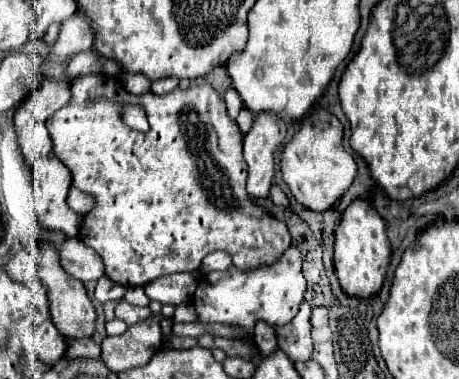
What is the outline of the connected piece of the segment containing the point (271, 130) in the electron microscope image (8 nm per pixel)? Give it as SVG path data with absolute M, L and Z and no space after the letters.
M260 115L254 119L252 129L244 137L244 159L250 167L248 171L248 193L252 197L268 197L270 189L274 185L274 153L282 145L286 137L286 123L278 119L278 115Z

